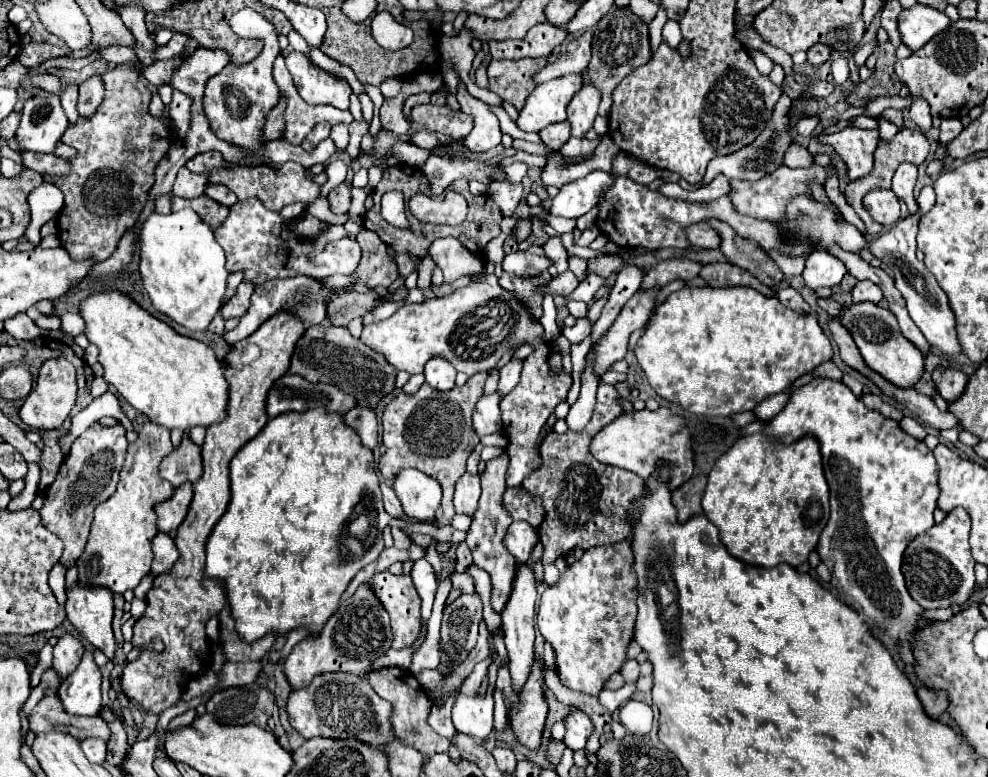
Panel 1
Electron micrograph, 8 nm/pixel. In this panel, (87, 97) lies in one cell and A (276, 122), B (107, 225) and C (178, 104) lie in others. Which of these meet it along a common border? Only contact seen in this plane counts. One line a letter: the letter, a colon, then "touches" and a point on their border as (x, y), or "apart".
A: apart
B: touches (102, 98)
C: apart

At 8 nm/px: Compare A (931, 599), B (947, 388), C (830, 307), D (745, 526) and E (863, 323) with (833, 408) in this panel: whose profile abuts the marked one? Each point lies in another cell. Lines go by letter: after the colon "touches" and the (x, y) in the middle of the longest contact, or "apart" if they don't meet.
A: touches (903, 573)
B: apart
C: apart
D: touches (822, 467)
E: apart

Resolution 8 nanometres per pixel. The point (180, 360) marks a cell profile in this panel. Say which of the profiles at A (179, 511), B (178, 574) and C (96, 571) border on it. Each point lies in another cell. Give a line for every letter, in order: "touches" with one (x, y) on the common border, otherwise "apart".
A: apart
B: touches (228, 397)
C: touches (158, 424)

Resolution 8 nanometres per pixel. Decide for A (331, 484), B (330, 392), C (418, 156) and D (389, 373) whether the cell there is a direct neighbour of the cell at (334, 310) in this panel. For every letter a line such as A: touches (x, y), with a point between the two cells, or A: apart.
A: apart
B: apart
C: apart
D: touches (335, 325)

